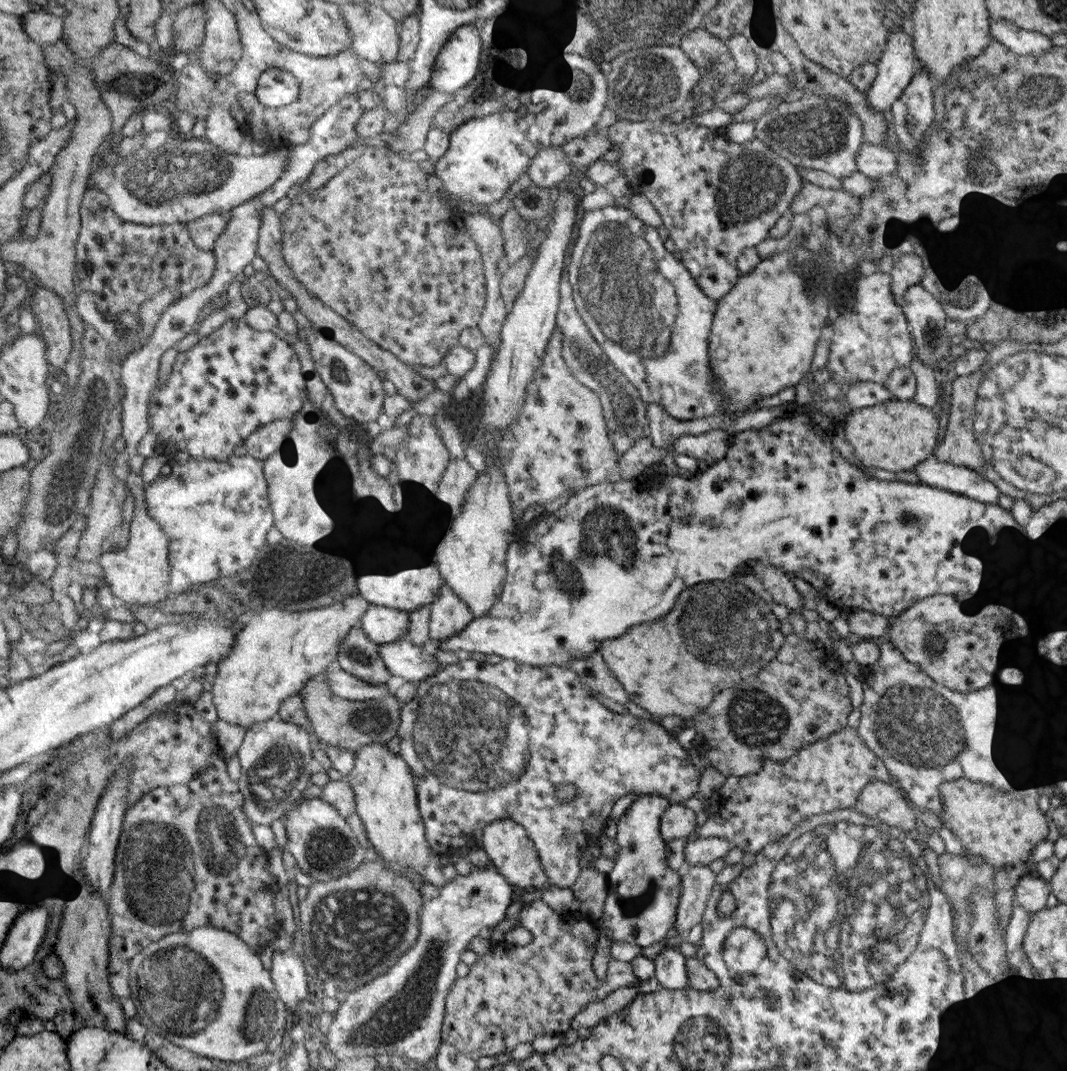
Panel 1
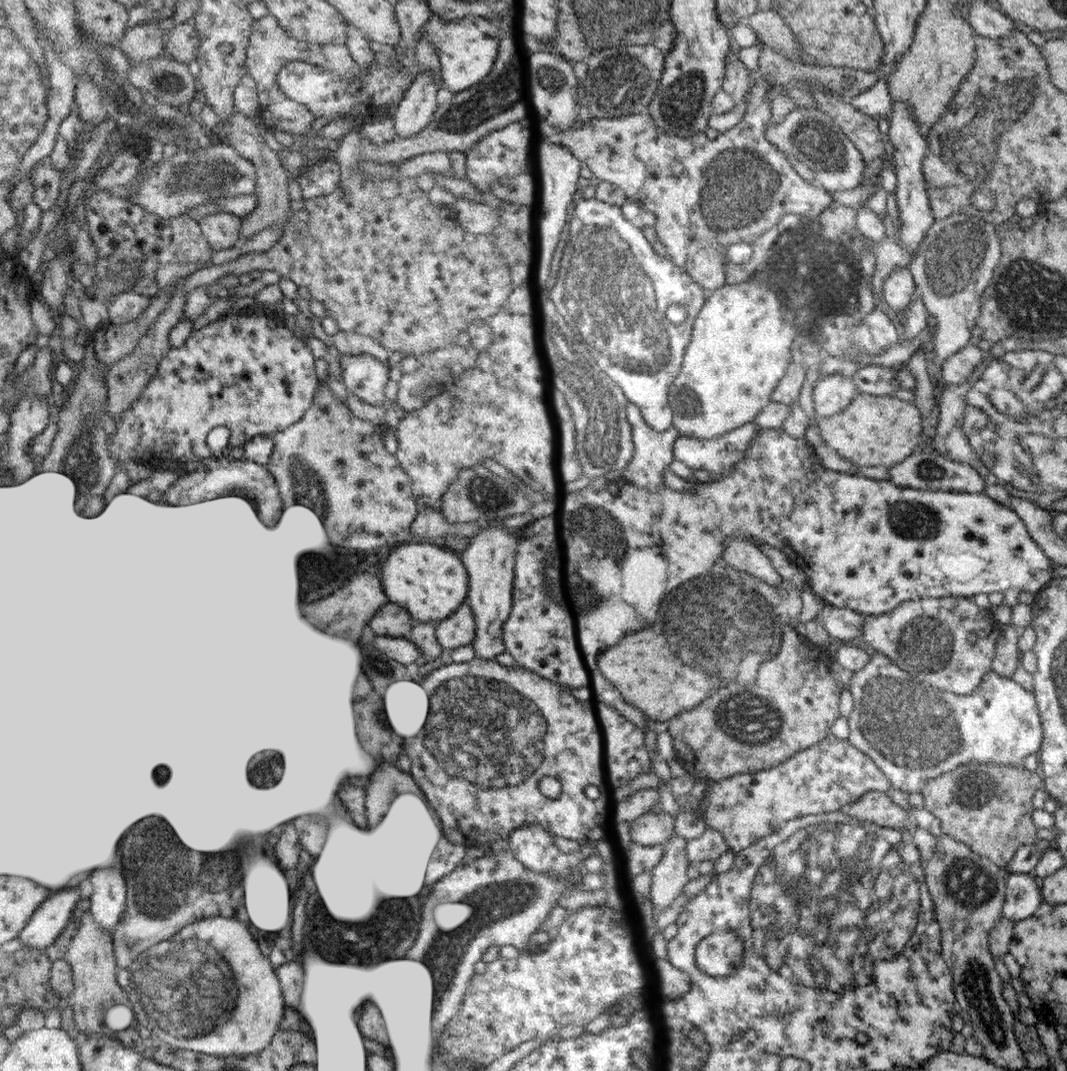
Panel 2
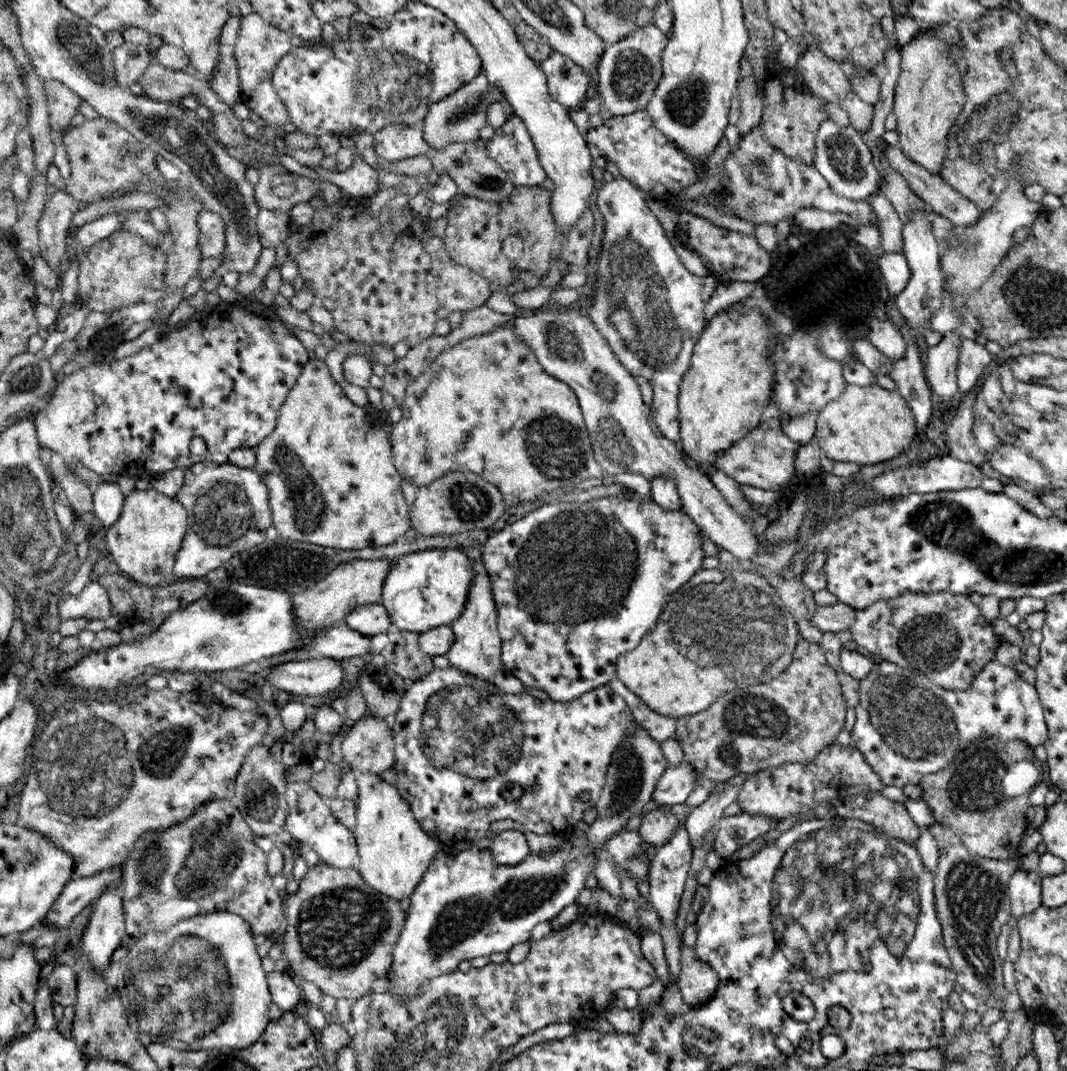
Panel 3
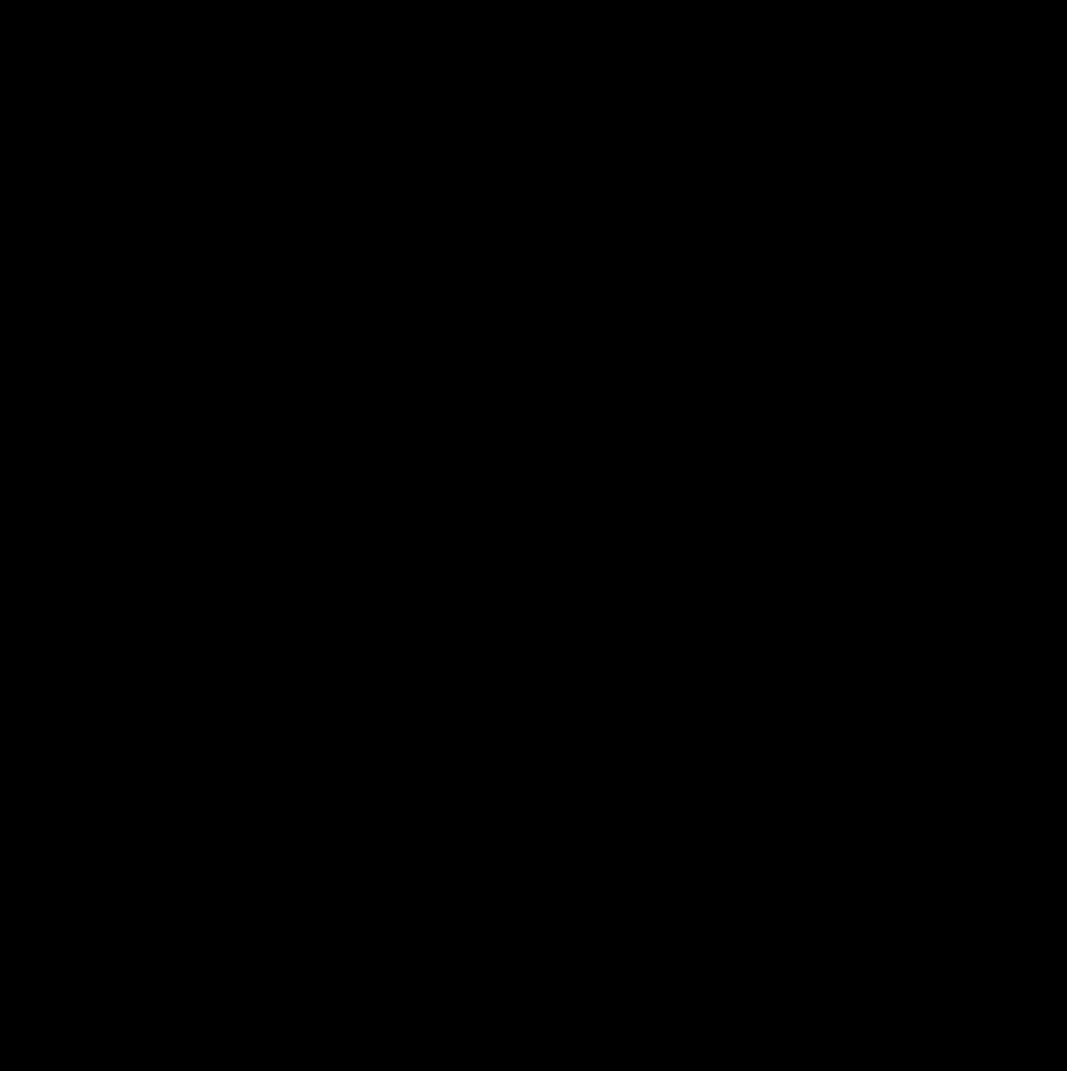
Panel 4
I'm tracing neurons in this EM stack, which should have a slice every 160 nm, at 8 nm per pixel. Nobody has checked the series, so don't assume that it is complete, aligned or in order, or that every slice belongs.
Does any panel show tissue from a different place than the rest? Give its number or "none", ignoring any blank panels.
none

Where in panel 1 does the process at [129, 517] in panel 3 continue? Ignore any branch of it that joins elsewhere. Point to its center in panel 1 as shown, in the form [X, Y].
[140, 575]

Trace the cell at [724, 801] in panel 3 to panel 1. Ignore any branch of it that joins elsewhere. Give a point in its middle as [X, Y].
[696, 887]

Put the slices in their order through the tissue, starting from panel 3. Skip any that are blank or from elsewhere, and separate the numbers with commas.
3, 2, 1

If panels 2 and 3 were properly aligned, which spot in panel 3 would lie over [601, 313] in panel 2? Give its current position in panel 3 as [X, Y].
[620, 310]

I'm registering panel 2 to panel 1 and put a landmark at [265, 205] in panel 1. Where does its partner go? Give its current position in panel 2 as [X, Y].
[274, 204]

